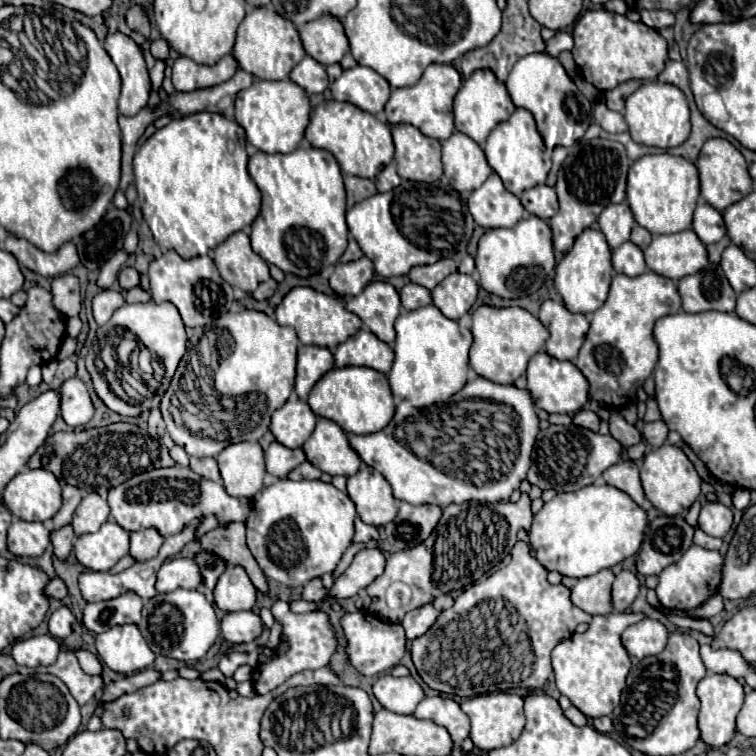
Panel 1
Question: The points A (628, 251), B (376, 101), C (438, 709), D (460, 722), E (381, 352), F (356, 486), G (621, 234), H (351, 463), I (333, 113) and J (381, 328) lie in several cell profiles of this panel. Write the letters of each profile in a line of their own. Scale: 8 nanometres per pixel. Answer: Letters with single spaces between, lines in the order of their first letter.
A
B
C D
E
F
G
H
I
J

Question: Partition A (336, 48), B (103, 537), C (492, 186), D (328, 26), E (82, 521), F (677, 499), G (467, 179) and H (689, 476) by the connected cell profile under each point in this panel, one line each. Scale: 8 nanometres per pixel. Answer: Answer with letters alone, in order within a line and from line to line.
A D
B
C
E
F H
G

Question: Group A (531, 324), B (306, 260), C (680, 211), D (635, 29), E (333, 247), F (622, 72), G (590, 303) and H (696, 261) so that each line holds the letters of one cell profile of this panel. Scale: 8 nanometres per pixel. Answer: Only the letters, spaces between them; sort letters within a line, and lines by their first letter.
A
B E
C
D F
G
H

